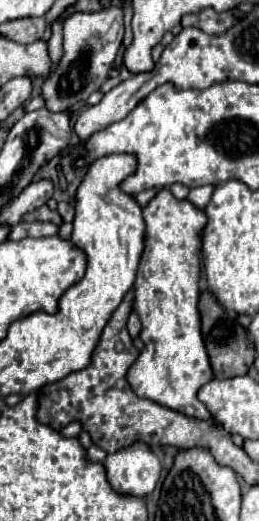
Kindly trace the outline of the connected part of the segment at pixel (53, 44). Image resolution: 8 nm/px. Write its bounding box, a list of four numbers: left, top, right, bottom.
[48,18,64,66]

